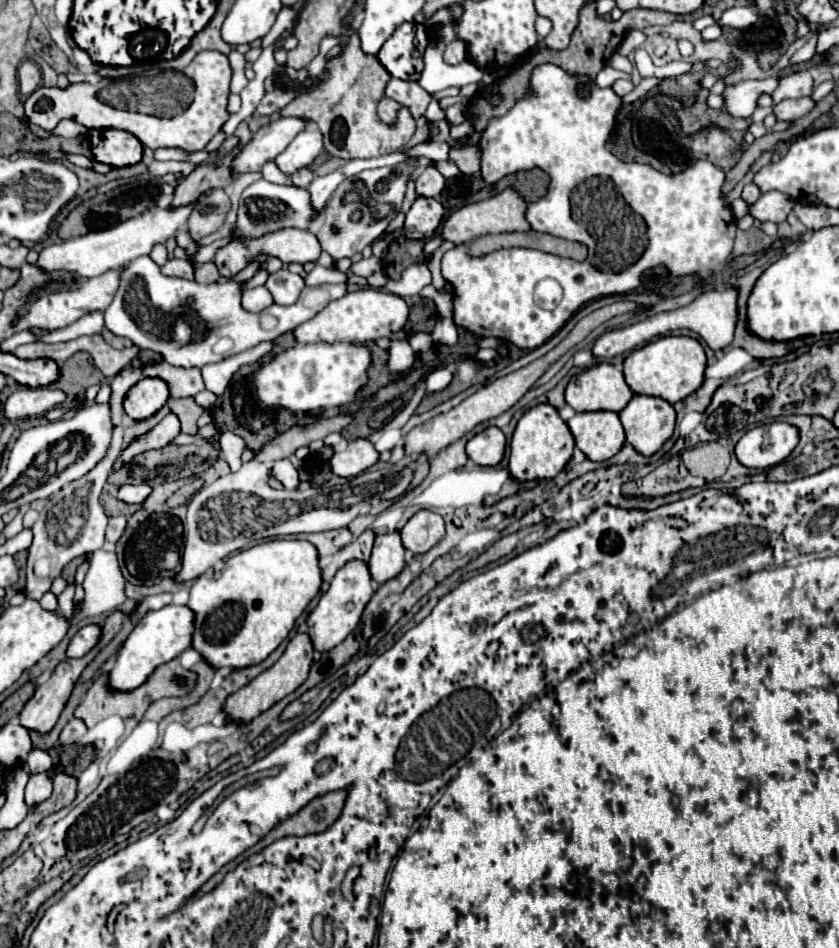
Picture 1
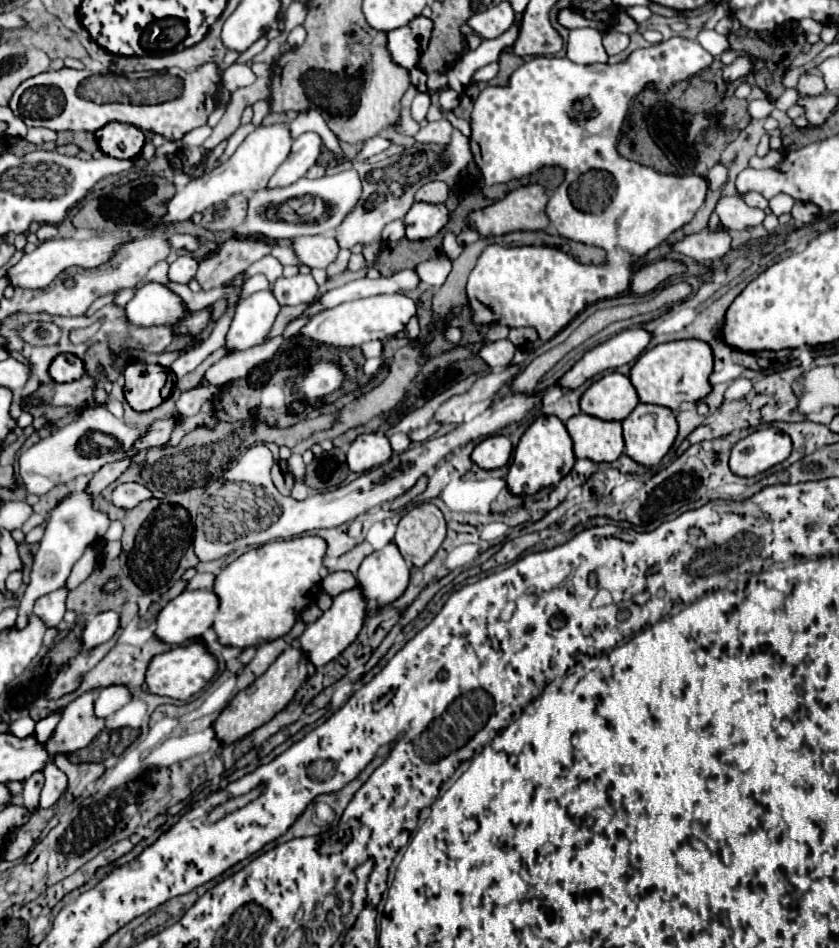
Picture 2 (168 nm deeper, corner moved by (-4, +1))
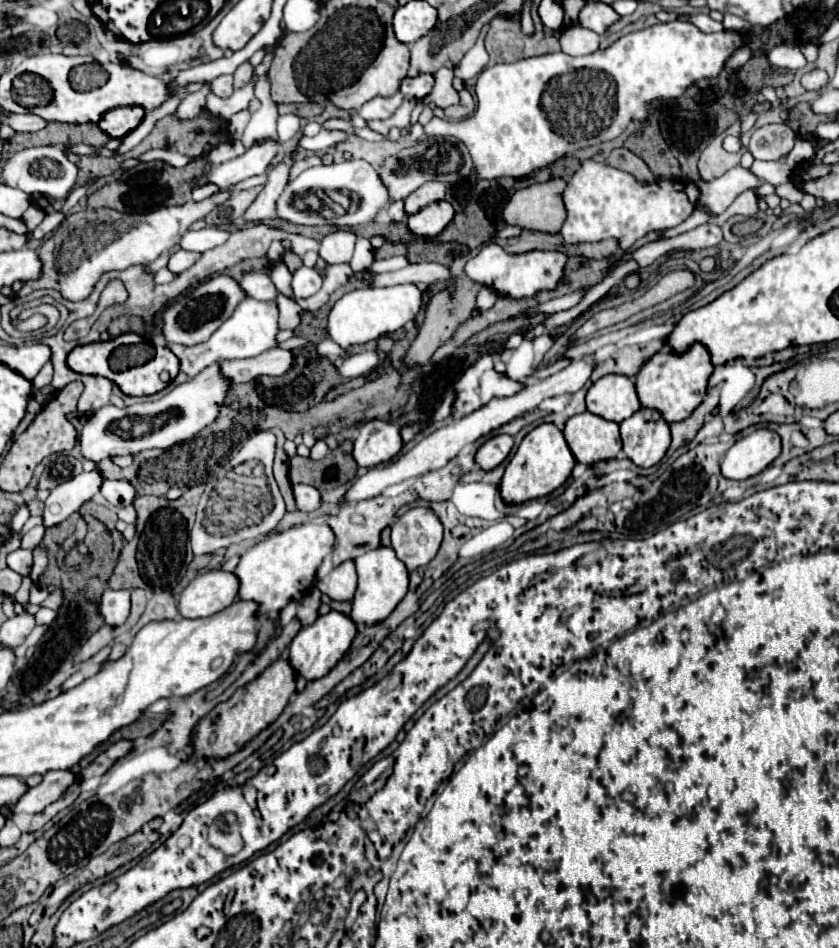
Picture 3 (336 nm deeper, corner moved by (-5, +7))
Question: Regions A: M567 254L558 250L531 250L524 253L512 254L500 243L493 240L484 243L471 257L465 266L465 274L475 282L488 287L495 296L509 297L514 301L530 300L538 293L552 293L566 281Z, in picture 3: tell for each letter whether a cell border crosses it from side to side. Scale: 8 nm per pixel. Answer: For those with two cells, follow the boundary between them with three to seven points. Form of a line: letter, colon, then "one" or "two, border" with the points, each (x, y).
A: one

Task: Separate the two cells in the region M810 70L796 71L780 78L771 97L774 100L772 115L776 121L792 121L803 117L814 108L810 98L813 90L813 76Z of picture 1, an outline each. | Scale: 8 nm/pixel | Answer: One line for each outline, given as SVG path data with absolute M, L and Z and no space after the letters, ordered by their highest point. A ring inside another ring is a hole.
M810 70L796 71L780 78L771 97L774 104L789 98L810 96L813 90L813 76Z
M810 96L789 98L772 107L772 115L776 121L792 121L798 117L803 117L814 108L815 102Z

